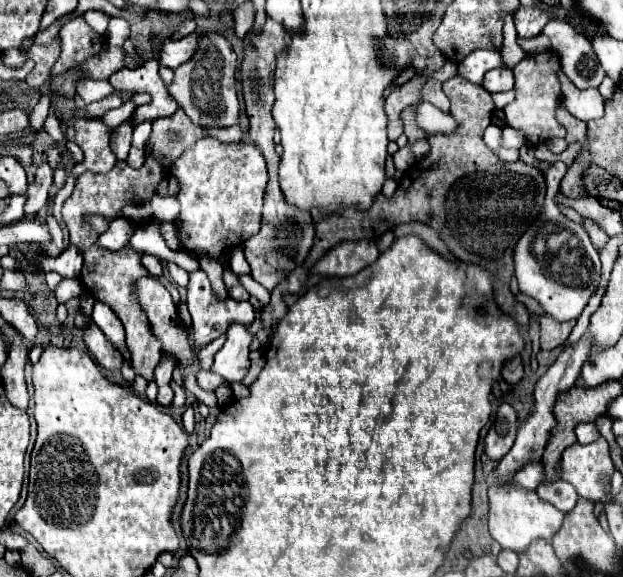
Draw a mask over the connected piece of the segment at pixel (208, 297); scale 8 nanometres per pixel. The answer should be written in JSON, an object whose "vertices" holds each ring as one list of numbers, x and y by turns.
{"vertices":[[198,270,198,272,192,272,190,274,190,284,188,284,188,294,186,294,186,304,188,304,188,310,192,314,192,324,194,324,194,332,192,332,192,340,196,342,198,348,210,344,212,340,220,338,228,326,234,322,234,318,240,318,240,322,254,322,254,308,250,306,250,302,238,302,234,298,228,298,224,302,216,300,214,298,214,292,210,288,210,280,208,276]]}

